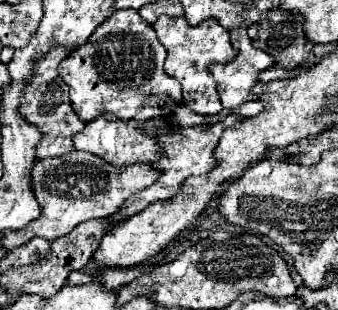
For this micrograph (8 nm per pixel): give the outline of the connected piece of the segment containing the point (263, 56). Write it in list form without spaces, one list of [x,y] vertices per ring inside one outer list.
[[[245,27],[231,29],[231,43],[239,51],[237,61],[231,61],[231,63],[225,63],[225,65],[217,65],[217,63],[209,65],[209,71],[213,73],[213,77],[217,81],[217,91],[219,91],[219,97],[221,97],[221,103],[223,103],[225,109],[235,109],[245,101],[257,99],[257,95],[253,93],[253,87],[255,87],[255,83],[259,79],[259,73],[263,73],[263,71],[267,71],[267,69],[271,69],[275,65],[273,57],[269,57],[265,51],[261,51],[261,49],[257,49],[253,45],[253,41],[249,39]]]

